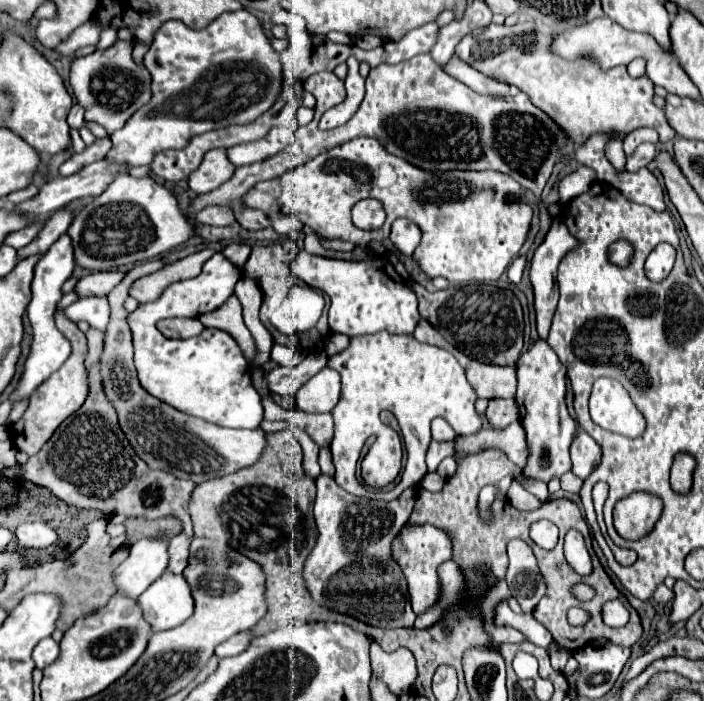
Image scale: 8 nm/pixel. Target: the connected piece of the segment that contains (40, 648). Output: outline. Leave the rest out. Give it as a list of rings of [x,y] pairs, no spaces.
[[[44,638],[42,642],[38,642],[36,648],[34,648],[34,654],[32,654],[34,662],[36,662],[36,668],[42,670],[42,668],[54,664],[58,660],[58,656],[60,656],[58,652],[60,652],[60,646],[52,638]]]

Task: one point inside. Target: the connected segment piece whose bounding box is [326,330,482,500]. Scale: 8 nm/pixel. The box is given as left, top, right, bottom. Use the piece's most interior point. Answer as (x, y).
(381, 371)

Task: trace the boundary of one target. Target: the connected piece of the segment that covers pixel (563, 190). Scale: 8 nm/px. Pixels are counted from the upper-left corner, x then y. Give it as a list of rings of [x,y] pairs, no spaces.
[[[581,166],[574,174],[566,176],[566,178],[560,182],[560,202],[566,204],[566,202],[574,200],[576,196],[584,194],[596,180],[596,173],[592,169]]]

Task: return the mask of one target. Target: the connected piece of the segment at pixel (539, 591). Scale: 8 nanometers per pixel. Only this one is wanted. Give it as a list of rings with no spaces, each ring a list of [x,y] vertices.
[[[512,540],[508,544],[508,558],[510,558],[510,566],[506,572],[508,588],[522,606],[522,610],[532,612],[540,598],[546,594],[546,582],[538,570],[538,560],[524,540]]]

